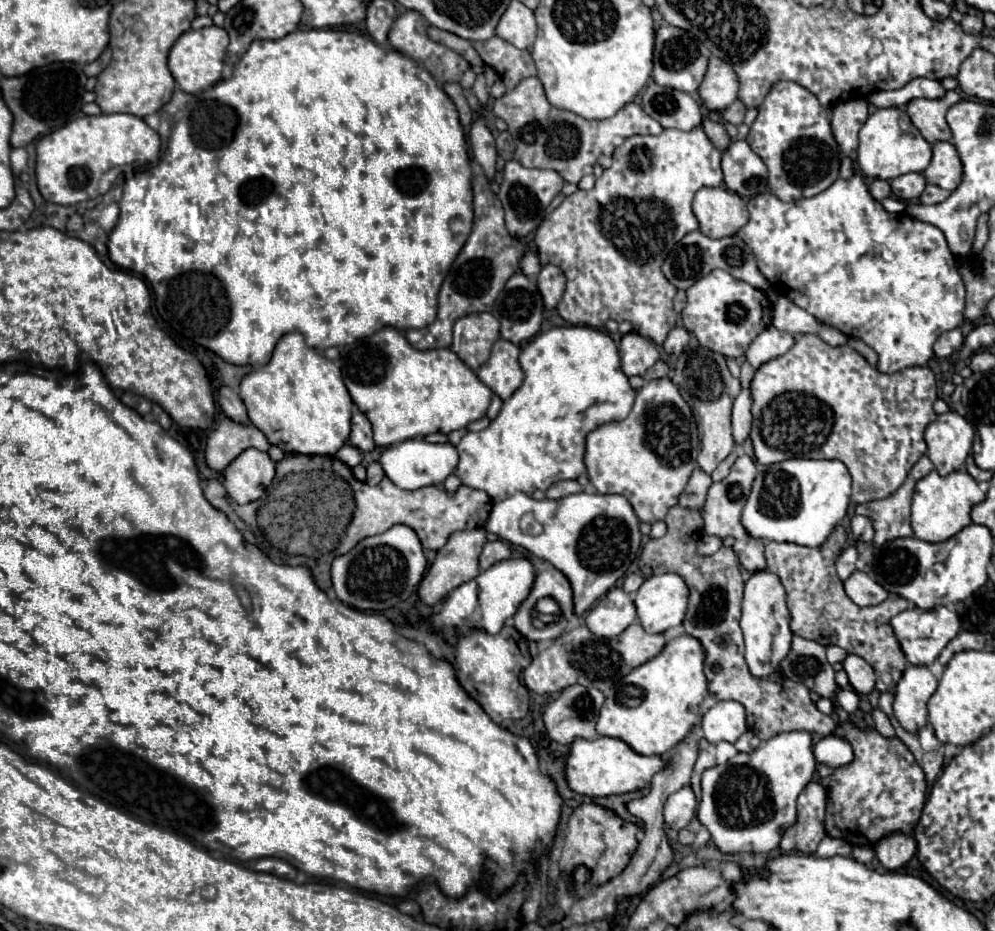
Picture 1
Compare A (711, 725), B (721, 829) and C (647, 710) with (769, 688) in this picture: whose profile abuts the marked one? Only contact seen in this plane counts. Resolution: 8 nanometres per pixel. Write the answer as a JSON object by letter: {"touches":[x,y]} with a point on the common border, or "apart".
{"A":{"touches":[740,704]},"B":{"touches":[788,731]},"C":{"touches":[703,659]}}

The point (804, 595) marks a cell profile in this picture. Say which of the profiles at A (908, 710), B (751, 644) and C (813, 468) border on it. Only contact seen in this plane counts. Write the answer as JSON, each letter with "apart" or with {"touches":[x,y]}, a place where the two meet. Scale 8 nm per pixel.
{"A":{"touches":[900,677]},"B":{"touches":[786,598]},"C":{"touches":[803,544]}}

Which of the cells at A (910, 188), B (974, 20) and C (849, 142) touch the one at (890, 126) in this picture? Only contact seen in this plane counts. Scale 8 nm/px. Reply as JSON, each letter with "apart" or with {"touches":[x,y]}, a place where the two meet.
{"A":{"touches":[905,174]},"B":"apart","C":{"touches":[858,133]}}

